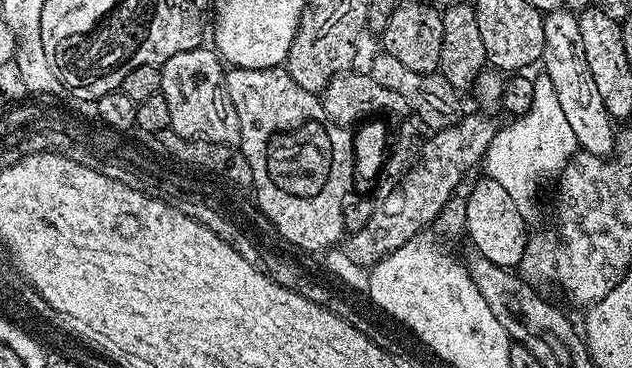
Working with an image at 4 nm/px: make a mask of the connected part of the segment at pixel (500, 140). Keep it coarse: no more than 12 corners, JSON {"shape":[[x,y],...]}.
{"shape":[[533,77],[532,110],[499,127],[484,172],[519,210],[579,146],[556,86]]}

